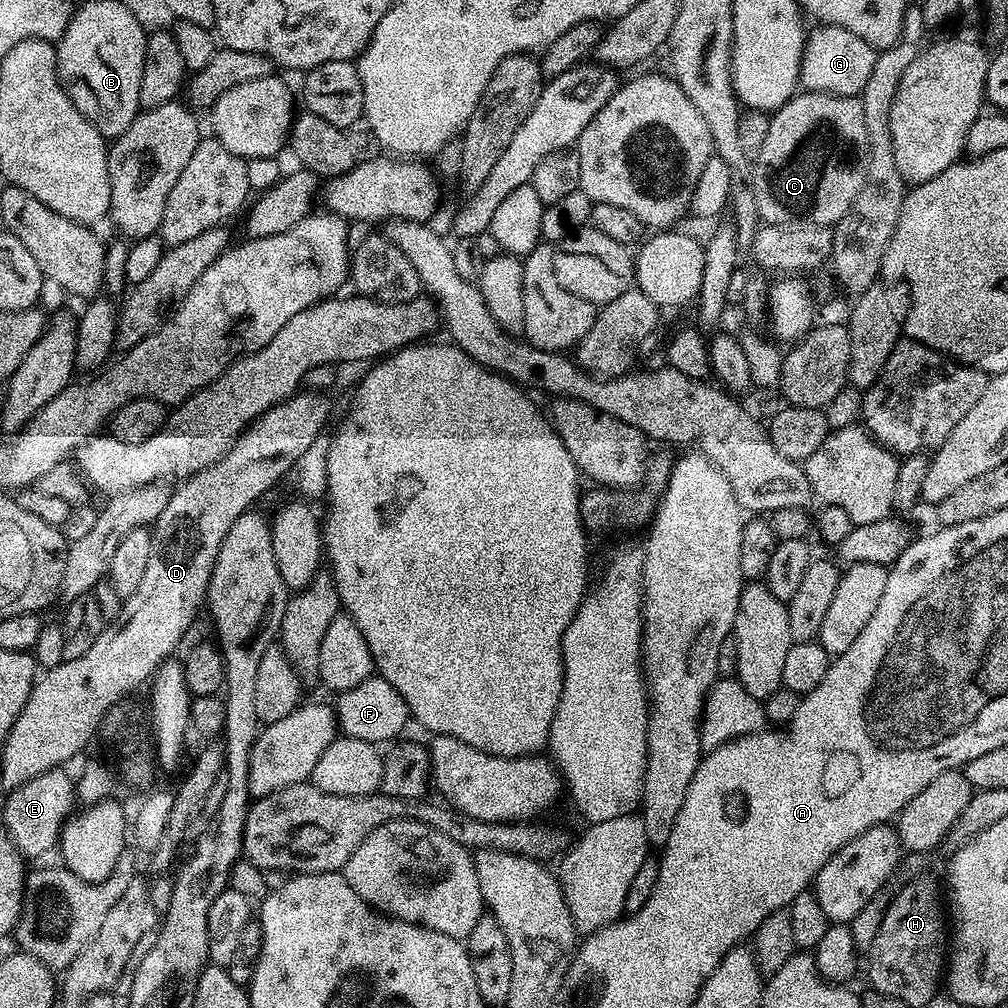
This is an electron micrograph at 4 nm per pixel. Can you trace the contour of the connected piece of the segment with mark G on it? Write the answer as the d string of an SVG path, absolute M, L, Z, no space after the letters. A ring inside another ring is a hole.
M820 24L807 33L804 41L804 53L800 63L801 89L810 92L829 92L835 96L859 96L866 86L866 78L870 78L870 70L874 70L877 49L872 48L858 34L850 34L850 30L842 30L842 26Z

